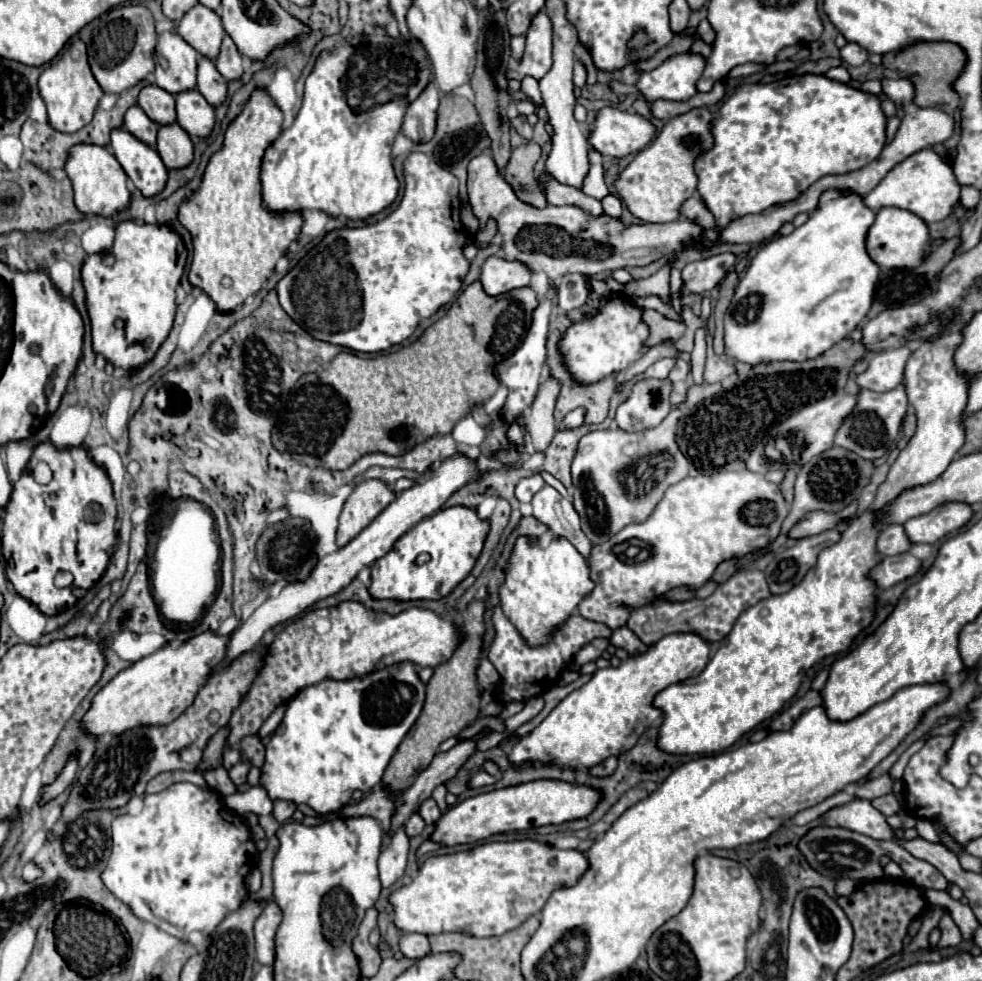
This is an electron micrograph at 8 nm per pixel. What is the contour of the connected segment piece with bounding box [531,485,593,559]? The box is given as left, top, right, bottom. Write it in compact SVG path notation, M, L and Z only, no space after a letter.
M545 485L539 493L535 493L531 505L533 505L533 517L545 523L553 533L553 537L563 537L571 541L571 545L575 545L575 549L585 559L589 557L593 543L581 531L579 515L569 499L561 497L553 487Z

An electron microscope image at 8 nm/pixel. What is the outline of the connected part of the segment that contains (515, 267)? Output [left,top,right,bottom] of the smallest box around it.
[479,255,531,297]

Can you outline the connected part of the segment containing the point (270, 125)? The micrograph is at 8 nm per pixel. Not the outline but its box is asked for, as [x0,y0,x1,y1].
[179,89,303,313]

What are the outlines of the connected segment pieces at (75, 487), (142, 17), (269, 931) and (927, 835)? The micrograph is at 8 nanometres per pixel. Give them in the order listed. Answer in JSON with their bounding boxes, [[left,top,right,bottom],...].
[[3,443,117,615],[79,5,157,95],[255,901,281,965],[915,819,939,843]]

